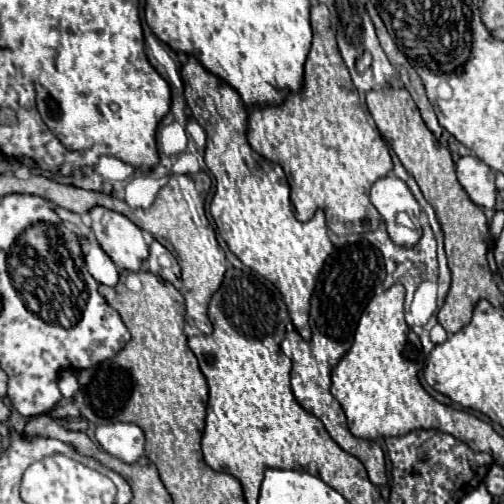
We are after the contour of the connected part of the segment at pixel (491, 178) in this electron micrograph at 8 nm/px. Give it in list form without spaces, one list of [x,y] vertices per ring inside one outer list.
[[[461,156],[455,164],[457,180],[469,194],[469,198],[483,208],[495,206],[495,172],[477,156]]]

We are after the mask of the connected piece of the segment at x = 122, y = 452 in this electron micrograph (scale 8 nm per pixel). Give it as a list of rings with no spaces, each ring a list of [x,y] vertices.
[[[105,424],[95,432],[97,442],[105,452],[123,460],[125,464],[133,464],[143,456],[145,436],[143,430],[135,424]]]

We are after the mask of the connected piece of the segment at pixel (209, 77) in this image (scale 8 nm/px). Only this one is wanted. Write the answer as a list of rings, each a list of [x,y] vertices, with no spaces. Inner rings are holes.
[[[189,56],[181,66],[181,78],[185,84],[187,106],[191,108],[193,118],[207,132],[205,164],[217,180],[211,216],[219,228],[219,234],[245,266],[259,272],[279,288],[297,332],[309,340],[309,298],[313,294],[321,264],[325,264],[329,252],[333,252],[333,244],[327,236],[325,214],[323,210],[317,210],[309,222],[299,222],[295,218],[283,168],[265,160],[247,142],[247,108],[235,88],[205,70],[195,56]],[[255,170],[267,172],[261,174],[265,180],[259,182],[247,176]]]

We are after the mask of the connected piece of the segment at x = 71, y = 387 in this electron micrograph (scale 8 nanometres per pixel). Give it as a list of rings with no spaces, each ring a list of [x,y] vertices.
[[[63,372],[61,374],[61,380],[59,380],[59,390],[65,398],[73,398],[75,392],[79,390],[79,384],[77,384],[77,378],[73,376],[73,372]]]

